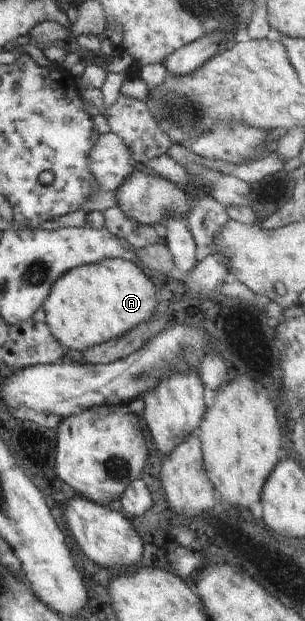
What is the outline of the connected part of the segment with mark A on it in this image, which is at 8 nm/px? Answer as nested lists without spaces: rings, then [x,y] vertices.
[[[105,258],[61,274],[43,302],[45,323],[51,334],[67,350],[78,353],[145,324],[161,306],[161,293],[143,273],[141,265],[121,258]]]

